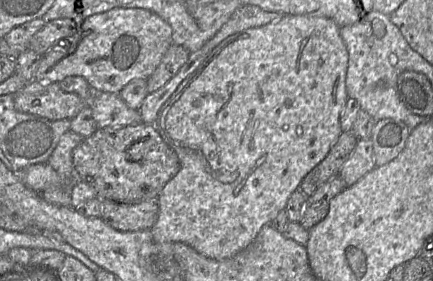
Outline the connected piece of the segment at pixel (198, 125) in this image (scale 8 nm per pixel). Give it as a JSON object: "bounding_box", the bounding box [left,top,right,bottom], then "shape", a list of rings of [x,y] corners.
{"bounding_box":[150,16,349,259],"shape":[[[282,16],[267,25],[249,28],[228,37],[209,53],[191,76],[182,81],[155,122],[160,135],[176,152],[180,162],[178,173],[166,183],[157,197],[158,217],[150,229],[156,242],[182,242],[208,258],[227,259],[249,246],[261,228],[286,208],[290,196],[298,190],[303,178],[328,155],[343,132],[340,119],[349,98],[345,82],[348,51],[340,34],[340,26],[323,16]]]}

